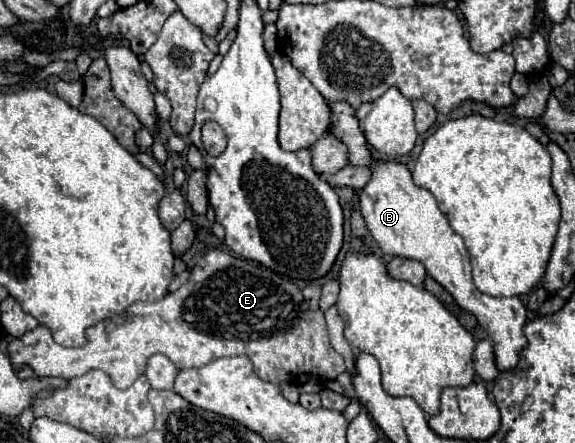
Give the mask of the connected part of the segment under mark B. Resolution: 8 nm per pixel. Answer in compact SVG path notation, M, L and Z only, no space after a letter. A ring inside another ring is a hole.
M335 102L329 106L331 106L331 122L335 126L335 136L341 138L349 148L349 164L369 166L373 170L373 178L369 180L367 186L359 190L359 198L361 198L361 214L379 248L389 256L419 260L425 266L427 274L433 280L437 280L463 310L471 312L477 318L479 326L489 334L489 338L493 340L495 364L499 372L513 370L519 362L519 352L527 346L527 338L523 336L523 326L527 322L528 310L520 296L493 298L489 294L479 292L471 280L471 264L469 264L469 254L463 244L463 238L451 230L433 194L425 188L415 186L411 172L407 170L405 164L371 158L355 110L347 102Z

